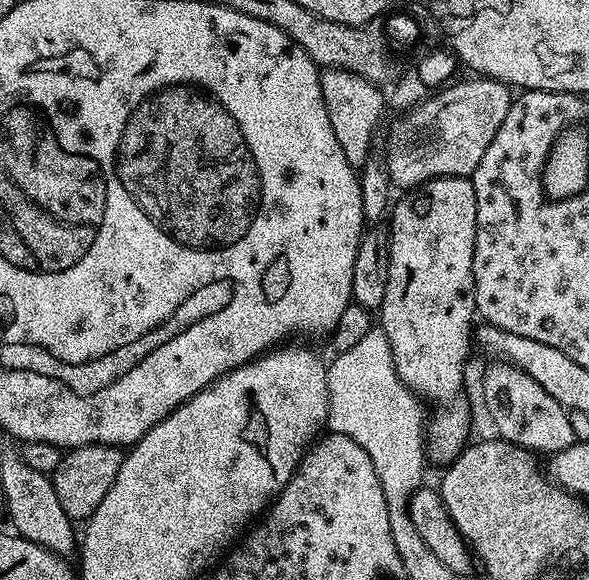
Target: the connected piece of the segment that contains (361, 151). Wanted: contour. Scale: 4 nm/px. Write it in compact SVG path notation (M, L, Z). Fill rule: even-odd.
M344 68L326 69L320 75L319 85L323 91L325 114L329 114L329 126L333 126L333 135L337 137L337 143L352 168L359 170L373 152L371 143L375 140L383 108L385 110L384 93L379 93L380 85L376 81L367 80Z

